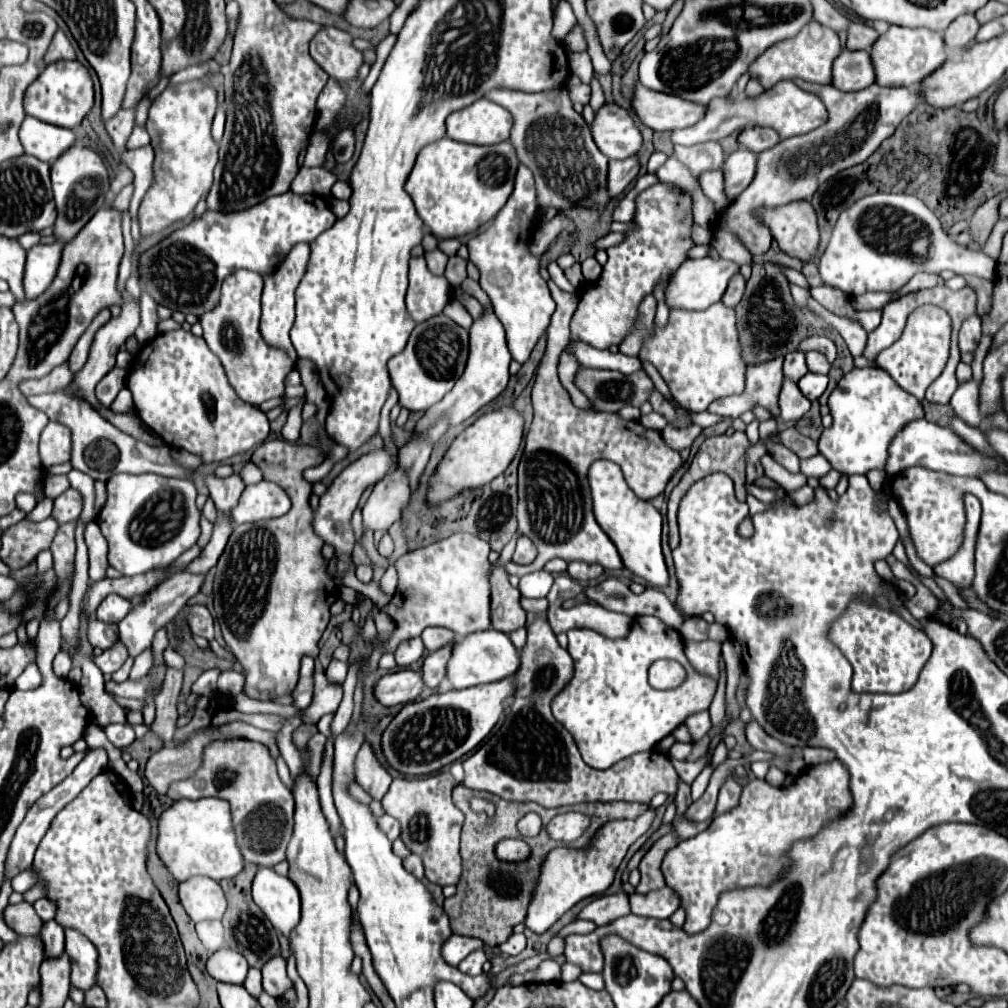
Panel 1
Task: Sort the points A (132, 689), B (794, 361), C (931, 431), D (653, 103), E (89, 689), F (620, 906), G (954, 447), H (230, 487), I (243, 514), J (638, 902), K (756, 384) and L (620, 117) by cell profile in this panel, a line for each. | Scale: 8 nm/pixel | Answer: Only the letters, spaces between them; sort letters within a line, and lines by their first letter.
A
B
C G
D
E
F
H
I
J
K
L

